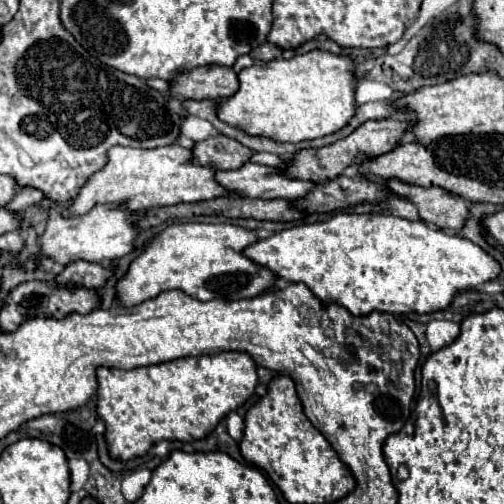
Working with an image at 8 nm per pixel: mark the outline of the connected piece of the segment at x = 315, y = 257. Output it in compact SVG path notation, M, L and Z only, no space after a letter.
M338 213L324 221L294 225L248 245L242 255L252 259L256 265L270 269L280 279L304 283L322 301L322 305L336 301L352 315L368 315L372 311L432 313L446 309L460 289L476 287L478 283L490 281L500 273L500 265L486 251L464 237L446 235L440 229L430 229L424 221L408 221L376 213Z

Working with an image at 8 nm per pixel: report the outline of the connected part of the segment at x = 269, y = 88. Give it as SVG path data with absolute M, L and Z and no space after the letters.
M314 49L304 55L294 55L292 59L272 59L268 63L256 61L238 73L238 83L240 87L234 95L216 103L216 115L226 125L242 129L250 137L266 137L280 143L318 139L342 129L356 111L354 63L346 55L332 55L328 51Z

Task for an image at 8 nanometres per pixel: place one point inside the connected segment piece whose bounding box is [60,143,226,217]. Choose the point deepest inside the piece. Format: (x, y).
(134, 179)

